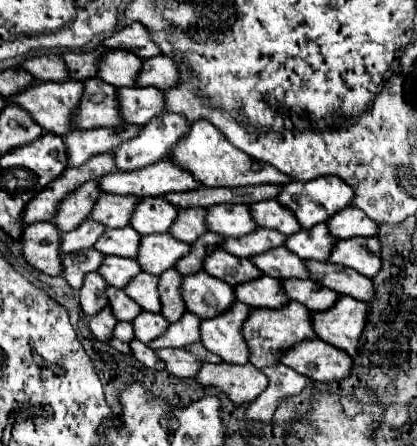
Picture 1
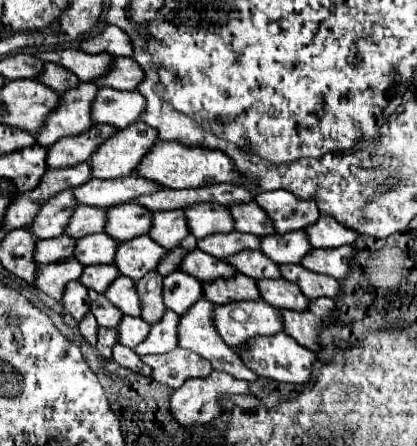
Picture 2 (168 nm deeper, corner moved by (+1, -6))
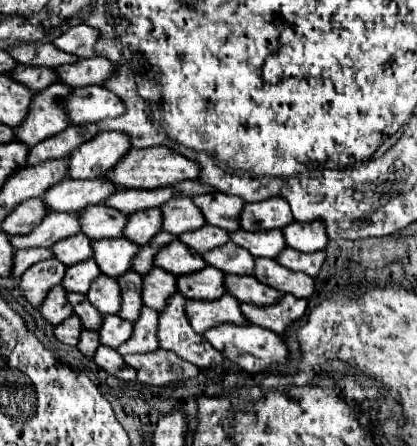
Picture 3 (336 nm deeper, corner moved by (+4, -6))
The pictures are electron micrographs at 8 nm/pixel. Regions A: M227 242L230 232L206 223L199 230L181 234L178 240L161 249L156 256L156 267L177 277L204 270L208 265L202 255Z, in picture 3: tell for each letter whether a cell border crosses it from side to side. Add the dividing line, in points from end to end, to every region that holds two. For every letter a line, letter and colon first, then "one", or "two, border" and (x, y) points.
A: two, border (178, 240), (180, 239), (201, 255)

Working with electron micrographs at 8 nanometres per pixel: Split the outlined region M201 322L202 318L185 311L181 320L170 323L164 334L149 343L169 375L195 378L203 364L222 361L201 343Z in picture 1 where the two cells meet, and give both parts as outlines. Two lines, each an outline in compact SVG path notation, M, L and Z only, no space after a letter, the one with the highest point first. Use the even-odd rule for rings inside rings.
M185 311L181 320L170 323L164 334L149 343L149 348L154 351L164 348L185 348L189 344L200 342L201 322L202 318L193 312Z
M200 342L185 348L164 348L156 351L165 371L179 378L195 378L201 366L222 361L220 356L207 350Z

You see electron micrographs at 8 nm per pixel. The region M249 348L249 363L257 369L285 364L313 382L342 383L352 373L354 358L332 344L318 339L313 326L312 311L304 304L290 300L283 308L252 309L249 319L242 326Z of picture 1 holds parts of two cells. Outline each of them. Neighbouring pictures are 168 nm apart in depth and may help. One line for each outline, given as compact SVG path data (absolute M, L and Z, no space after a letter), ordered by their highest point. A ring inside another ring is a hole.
M290 300L283 308L252 309L249 319L242 326L242 332L249 348L249 363L257 369L279 364L285 352L304 340L318 339L313 326L312 311L294 300Z
M304 340L281 356L280 364L313 382L342 383L352 373L354 358L323 340Z

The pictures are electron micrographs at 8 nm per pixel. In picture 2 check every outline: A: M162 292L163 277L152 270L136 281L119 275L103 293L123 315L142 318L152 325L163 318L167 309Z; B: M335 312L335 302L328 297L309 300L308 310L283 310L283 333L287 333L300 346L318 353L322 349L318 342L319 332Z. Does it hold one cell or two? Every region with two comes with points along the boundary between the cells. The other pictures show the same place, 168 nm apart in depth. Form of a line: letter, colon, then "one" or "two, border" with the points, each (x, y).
A: two, border (135, 281), (135, 291), (140, 305), (139, 316)
B: one

